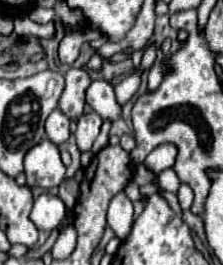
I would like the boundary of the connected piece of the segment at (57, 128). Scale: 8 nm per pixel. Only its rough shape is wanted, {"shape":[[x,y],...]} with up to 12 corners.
{"shape":[[60,109],[46,119],[46,135],[56,145],[70,137],[70,119]]}

